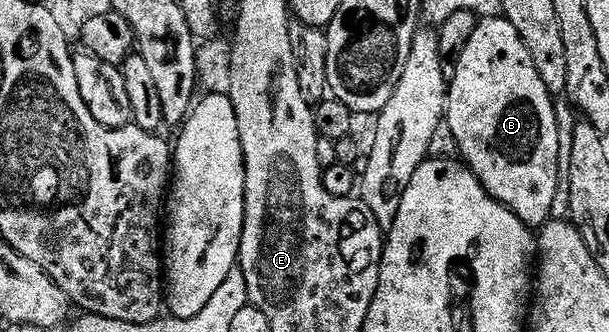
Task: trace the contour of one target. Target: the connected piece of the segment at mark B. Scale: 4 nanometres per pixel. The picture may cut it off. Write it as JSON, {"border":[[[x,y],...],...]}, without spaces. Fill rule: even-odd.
{"border":[[[482,17],[477,20],[477,23],[475,25],[474,32],[470,35],[469,39],[461,45],[460,50],[458,51],[456,55],[456,60],[458,60],[458,64],[454,67],[454,75],[452,71],[452,78],[449,80],[448,83],[448,90],[446,93],[446,113],[444,116],[444,127],[445,130],[450,130],[450,135],[452,138],[454,138],[454,143],[456,146],[458,146],[457,154],[460,156],[461,162],[465,163],[467,167],[469,167],[470,172],[474,174],[475,177],[478,178],[480,181],[480,185],[484,190],[495,199],[498,203],[503,203],[503,205],[506,206],[508,210],[510,210],[511,213],[514,214],[514,216],[521,221],[522,223],[525,223],[527,227],[531,229],[540,229],[542,228],[546,223],[550,222],[552,216],[555,214],[554,211],[554,202],[558,199],[558,191],[560,195],[560,167],[558,171],[558,159],[560,160],[560,156],[562,155],[562,150],[560,149],[560,141],[562,138],[564,138],[563,132],[558,132],[558,115],[556,112],[554,112],[554,103],[550,98],[552,98],[552,92],[549,87],[547,87],[546,83],[542,80],[542,75],[539,73],[538,70],[534,67],[534,62],[532,61],[532,57],[528,53],[528,49],[524,45],[524,41],[520,37],[520,33],[516,29],[516,25],[512,25],[510,23],[510,20],[505,17]]]}

